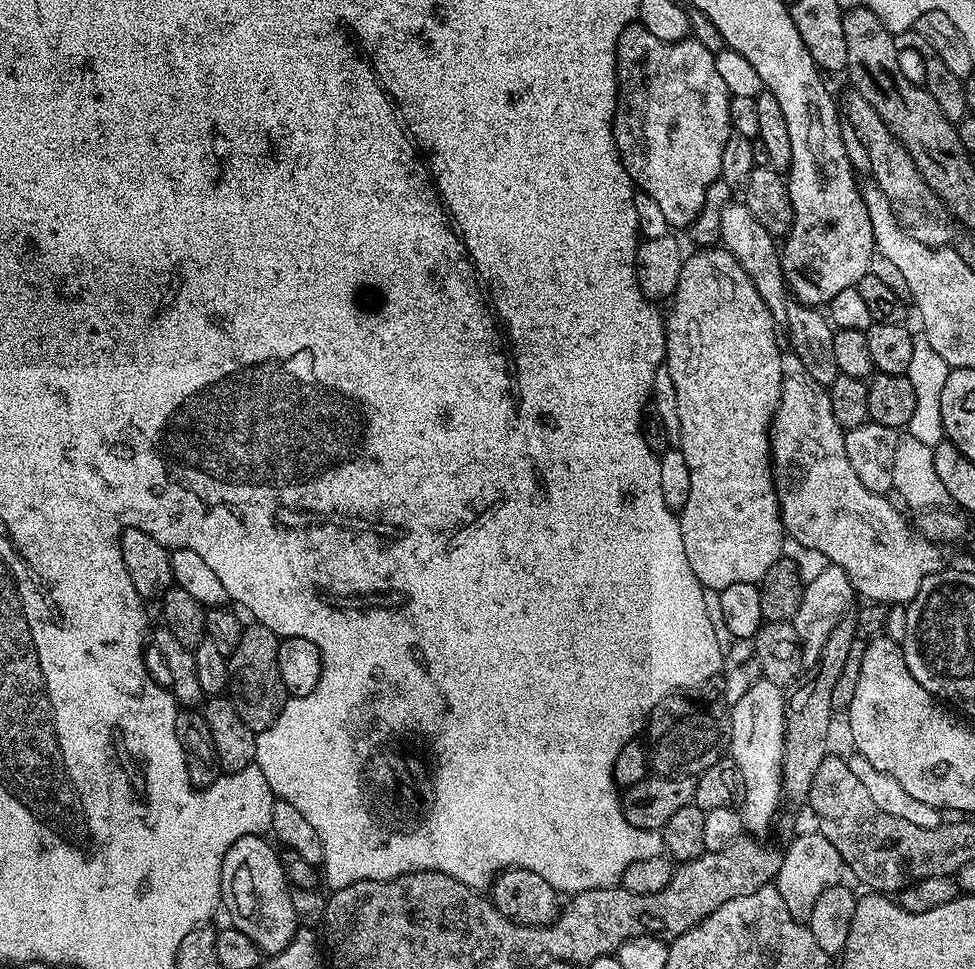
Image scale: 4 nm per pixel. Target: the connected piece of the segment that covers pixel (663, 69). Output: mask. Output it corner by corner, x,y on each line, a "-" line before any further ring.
639,22
626,26
626,30
622,30
622,34
618,34
618,46
616,47
616,109
612,119
612,137
626,174
630,174
633,185
639,191
650,194
650,198
654,198
654,202
658,202
662,214
666,214
666,222
673,229
682,228
682,230
687,229
698,218
699,212
706,202
706,190
710,189
710,184
721,179
723,150
726,147
728,136
733,132
730,122
732,97
728,95
726,82
722,82
722,77
718,75
716,52
713,49
708,49
702,41
692,39
685,38
671,44
662,42
662,38
654,38
654,34
650,34
650,30
646,30
644,25

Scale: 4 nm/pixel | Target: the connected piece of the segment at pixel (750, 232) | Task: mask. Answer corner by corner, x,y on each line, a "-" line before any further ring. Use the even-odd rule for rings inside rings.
729,202
722,208
719,243
727,248
730,254
734,254
742,270
750,274
758,294
762,294
762,300
772,312
772,317
778,322
787,321
790,293
780,265
781,253
778,251
777,241
772,233
766,230
766,226
762,226
762,222
758,222
758,218
750,214
743,202

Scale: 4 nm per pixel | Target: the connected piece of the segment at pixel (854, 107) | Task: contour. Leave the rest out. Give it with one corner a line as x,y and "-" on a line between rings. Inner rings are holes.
849,91
847,95
848,97
842,100
843,115
847,123
849,120
851,131
856,132
866,146
871,179
876,187
886,194
890,202
890,210
894,210
898,222
908,231
910,238
918,238
918,242
926,246
942,248
951,245
954,221
948,215
948,207
944,205
942,198
938,198
938,194
934,194
934,190
926,186
926,178
918,174
918,166
914,166
914,158
910,158
902,142
898,142
898,138
894,138
886,122
882,122
878,110
874,110
874,106
870,106
870,102
862,98
862,94

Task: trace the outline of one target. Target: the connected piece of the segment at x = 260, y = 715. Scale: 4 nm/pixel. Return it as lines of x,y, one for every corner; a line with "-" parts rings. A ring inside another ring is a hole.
255,622
245,627
242,638
238,638
238,646
228,657
227,695
236,708
238,718
250,726
257,734
272,727
278,714
284,709
286,693
282,674
278,674
278,646
281,637
274,634
265,624

